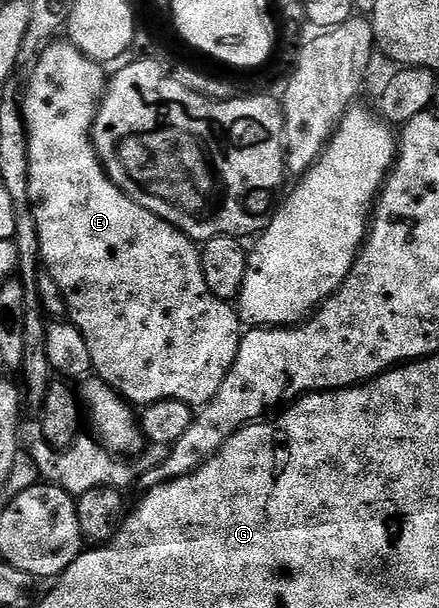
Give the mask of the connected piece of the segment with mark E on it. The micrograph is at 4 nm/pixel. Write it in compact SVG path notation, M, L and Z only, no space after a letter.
M56 40L40 51L32 68L32 75L29 76L28 83L24 86L24 102L22 98L19 108L28 133L28 184L32 201L32 215L38 224L39 261L42 263L43 269L54 280L54 284L58 284L68 305L67 317L72 325L77 326L82 332L82 336L86 340L86 348L90 348L90 360L95 377L105 382L114 392L118 392L125 402L136 408L149 406L158 400L182 400L193 408L205 406L218 392L222 380L238 356L242 323L237 307L223 302L221 298L210 292L210 288L206 288L197 243L187 238L181 230L174 228L166 220L162 220L154 212L142 208L142 204L138 204L130 196L123 194L108 179L107 172L100 165L100 159L92 147L92 121L96 118L96 109L99 108L100 99L104 96L105 67L101 63L95 62L93 58L87 58L85 54L80 53L71 42Z

